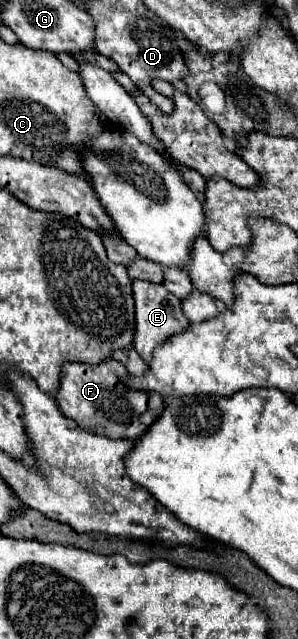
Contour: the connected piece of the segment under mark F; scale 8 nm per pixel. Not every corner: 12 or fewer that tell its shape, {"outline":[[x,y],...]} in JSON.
{"outline":[[111,357],[69,363],[55,401],[89,433],[139,439],[157,393],[131,391]]}

